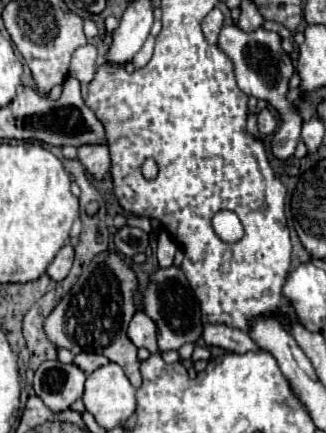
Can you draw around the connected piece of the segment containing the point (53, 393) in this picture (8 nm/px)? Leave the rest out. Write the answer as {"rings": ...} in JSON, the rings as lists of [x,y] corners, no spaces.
{"rings":[[[45,361],[35,371],[33,389],[53,413],[61,413],[83,397],[83,383],[85,373],[73,363],[63,365],[59,361]]]}

